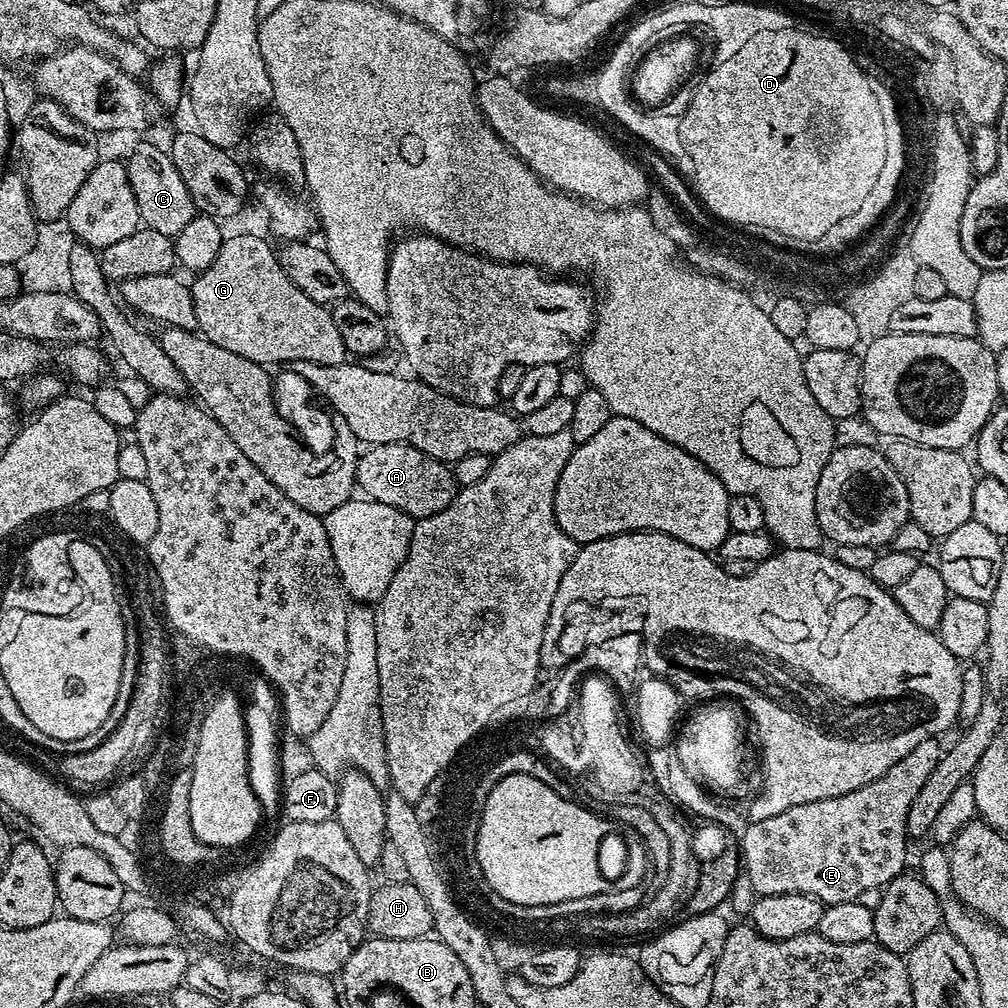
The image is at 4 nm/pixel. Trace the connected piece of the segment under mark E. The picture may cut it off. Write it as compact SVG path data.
M936 738L918 742L918 746L914 746L914 750L910 750L904 758L894 762L894 766L890 766L877 780L866 782L866 786L858 786L858 790L850 790L850 794L842 794L838 798L822 798L822 802L806 802L802 806L790 806L790 810L782 810L782 814L774 814L774 818L762 818L762 822L748 824L745 827L744 837L741 838L740 844L738 843L738 852L742 857L743 875L745 877L748 875L748 884L753 888L753 893L756 896L765 896L766 894L794 894L797 892L818 898L827 906L838 902L859 900L862 890L883 889L884 885L901 875L905 871L904 863L908 860L907 842L909 843L910 837L907 830L910 806L914 802L914 798L918 798L918 790L922 790L922 786L926 786L926 778L930 778L930 774L934 774L934 766L938 766L942 755L940 742Z

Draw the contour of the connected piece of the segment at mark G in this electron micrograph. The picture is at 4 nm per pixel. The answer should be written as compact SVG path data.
M252 232L229 235L218 250L218 258L214 258L208 269L193 280L196 281L191 281L190 287L194 298L196 328L200 335L214 342L214 346L222 346L234 354L242 354L242 358L250 358L250 362L265 366L291 366L294 362L314 362L322 366L345 363L343 339L334 326L329 309L314 302L314 298L306 298L306 294L302 294L302 290L298 290L298 286L286 278L286 270L282 270L277 249L271 248L262 237Z

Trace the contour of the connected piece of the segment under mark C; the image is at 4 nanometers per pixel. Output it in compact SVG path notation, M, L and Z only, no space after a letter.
M140 144L126 156L126 163L130 190L134 192L134 202L138 206L141 223L158 231L158 234L175 238L198 211L169 153L156 144Z

